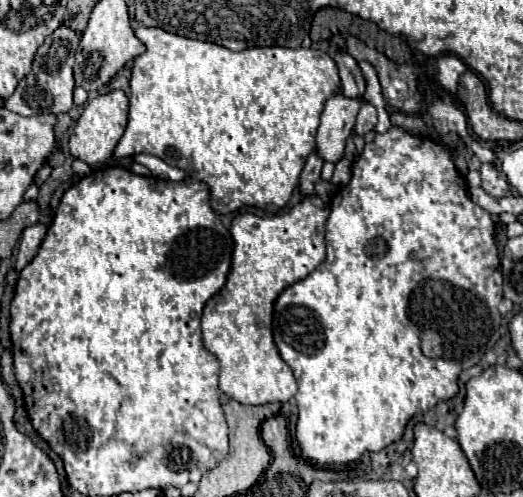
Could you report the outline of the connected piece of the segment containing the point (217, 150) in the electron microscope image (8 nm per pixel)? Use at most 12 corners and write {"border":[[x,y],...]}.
{"border":[[150,26],[112,156],[284,208],[336,62]]}

